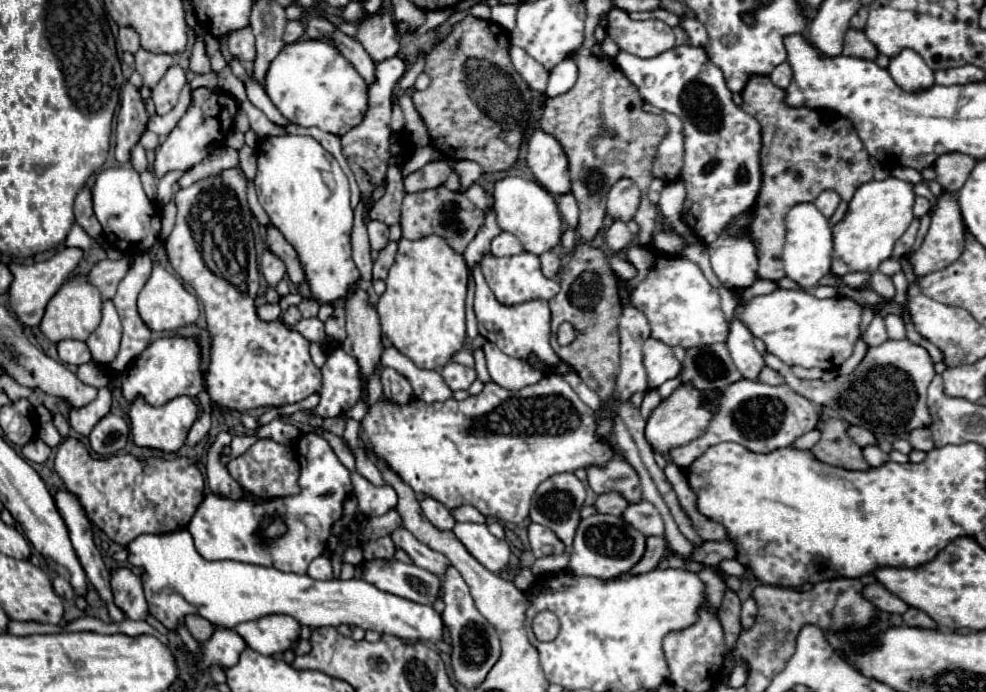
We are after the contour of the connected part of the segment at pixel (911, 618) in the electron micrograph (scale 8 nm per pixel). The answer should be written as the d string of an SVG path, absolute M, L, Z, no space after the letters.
M912 607L902 615L902 619L904 619L904 623L910 625L910 627L928 627L928 629L934 629L934 627L936 627L936 623L934 623L924 611L912 609Z

